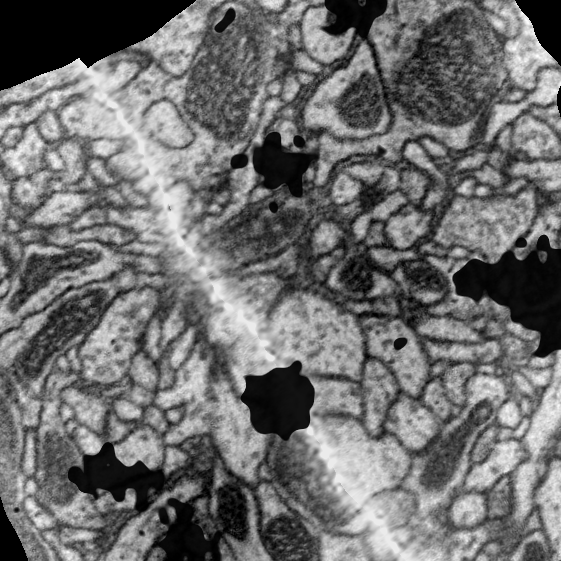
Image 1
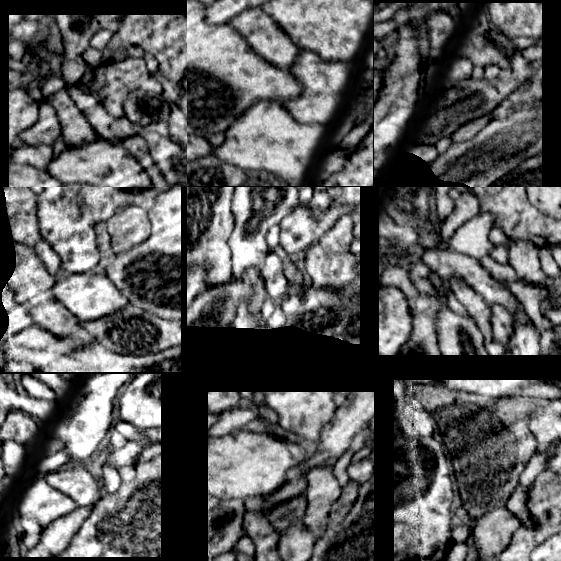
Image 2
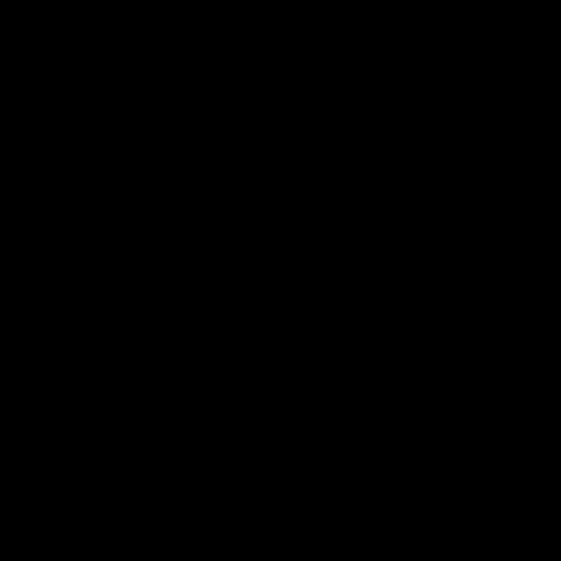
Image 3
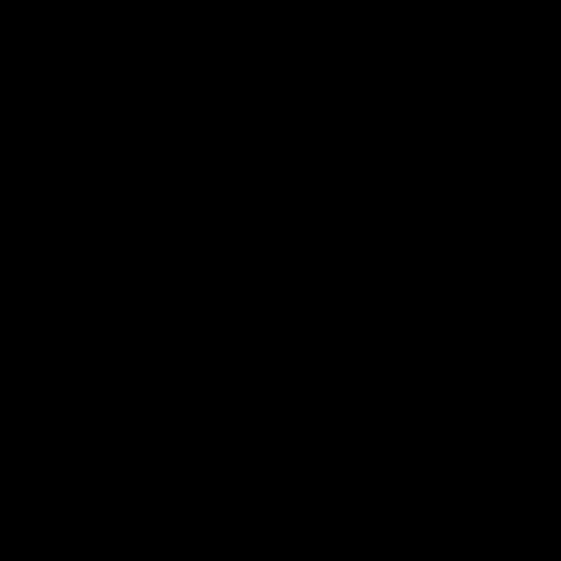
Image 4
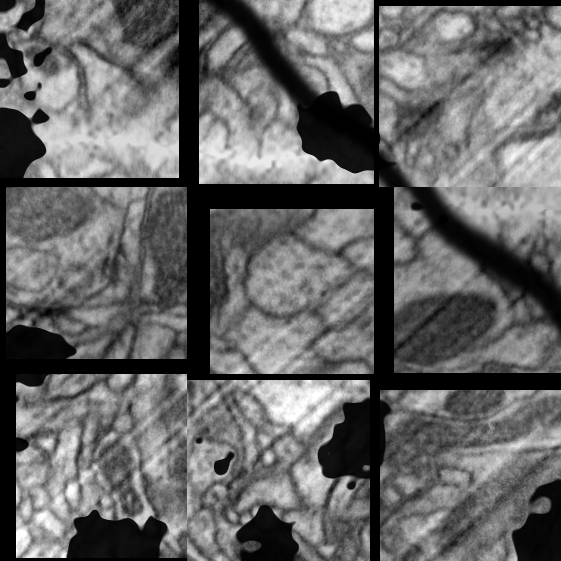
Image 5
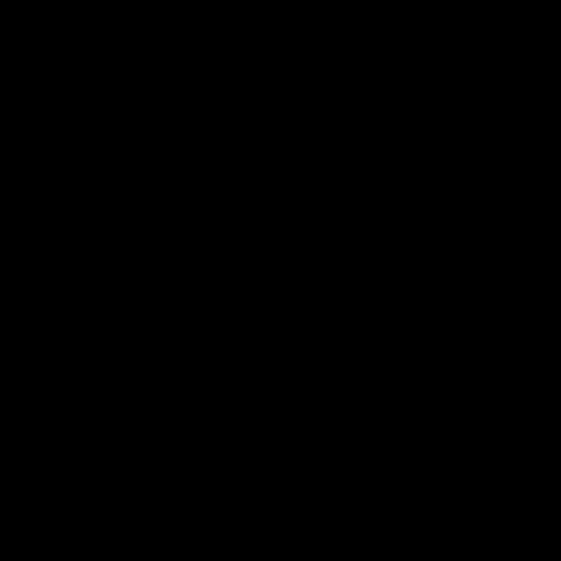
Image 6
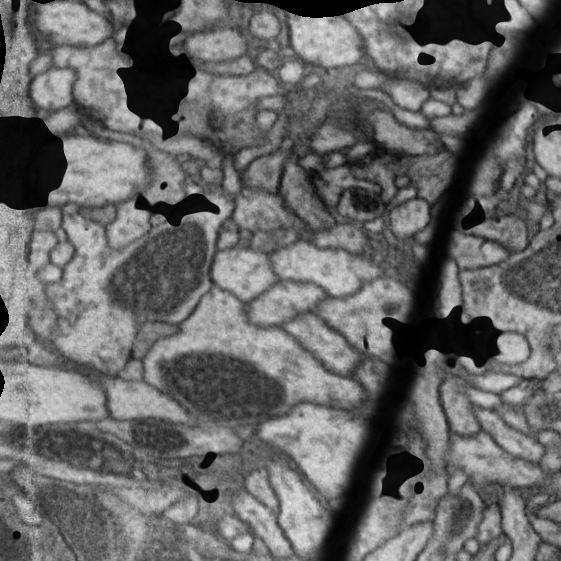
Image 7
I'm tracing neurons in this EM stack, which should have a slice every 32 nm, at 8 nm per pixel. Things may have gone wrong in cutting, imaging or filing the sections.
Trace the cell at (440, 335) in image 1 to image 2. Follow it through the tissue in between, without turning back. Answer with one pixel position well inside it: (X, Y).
(105, 127)

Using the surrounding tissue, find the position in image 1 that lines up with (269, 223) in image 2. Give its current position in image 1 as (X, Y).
(13, 283)

